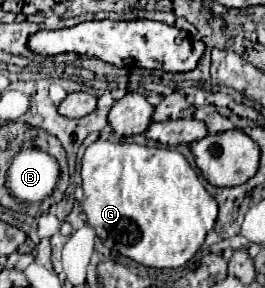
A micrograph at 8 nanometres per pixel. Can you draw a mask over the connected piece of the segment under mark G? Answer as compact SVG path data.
M94 141L86 147L82 157L82 189L84 203L82 209L88 217L88 225L96 231L102 243L118 253L156 269L179 268L194 257L202 247L206 233L214 227L218 205L216 199L204 189L200 177L184 159L182 153L174 149L146 147L136 143L110 143Z

